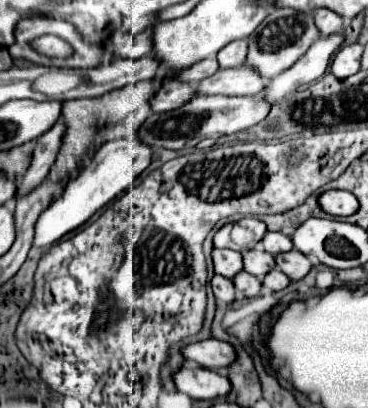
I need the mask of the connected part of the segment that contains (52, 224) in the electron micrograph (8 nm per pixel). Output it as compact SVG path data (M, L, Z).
M136 136L106 142L90 160L88 166L66 186L64 196L60 196L48 210L44 210L36 222L34 246L48 246L60 240L66 232L82 226L96 210L112 202L120 192L128 190L132 180L150 166L152 150L144 146Z

